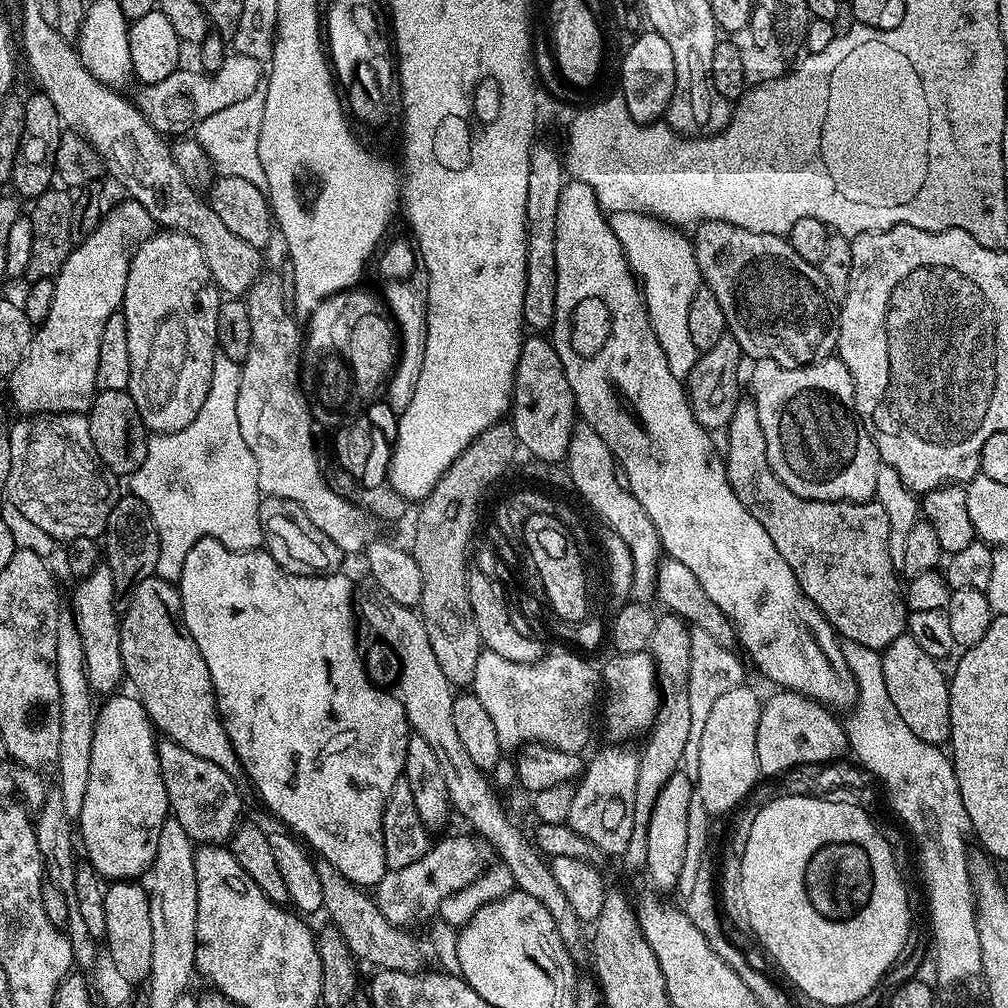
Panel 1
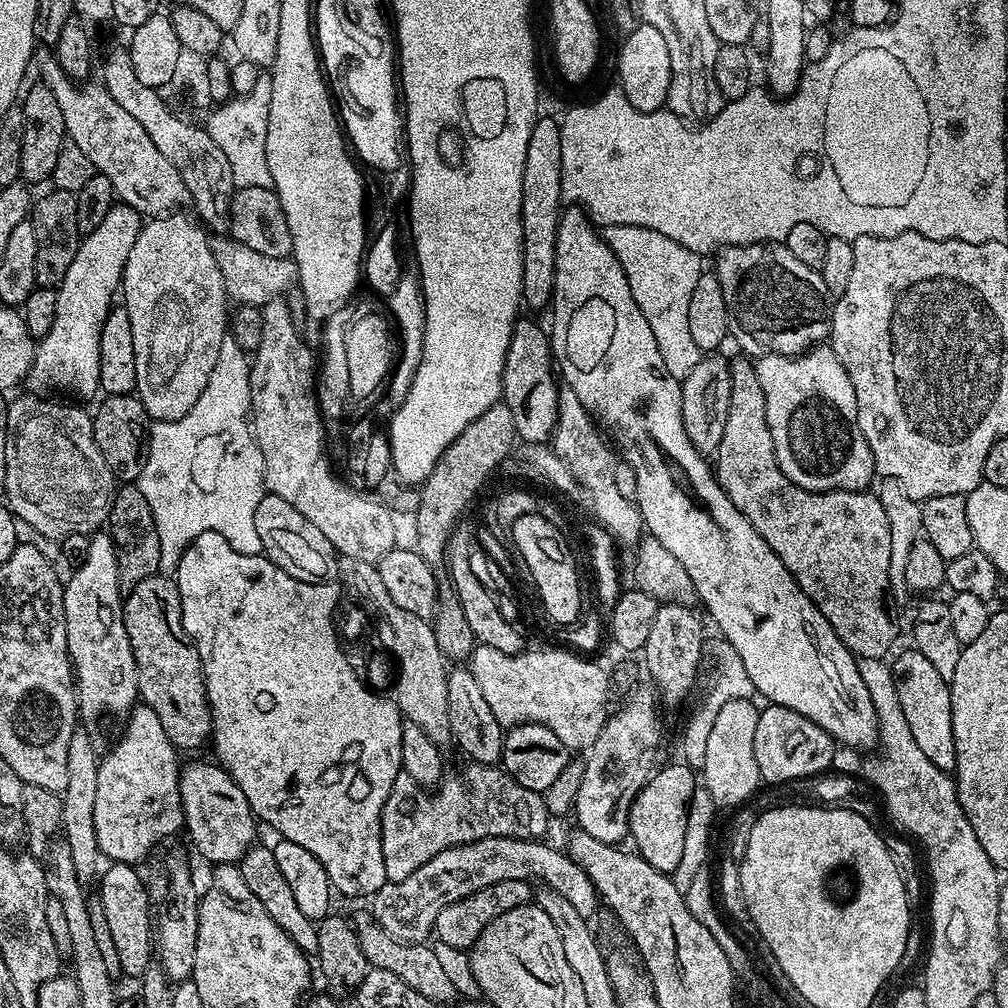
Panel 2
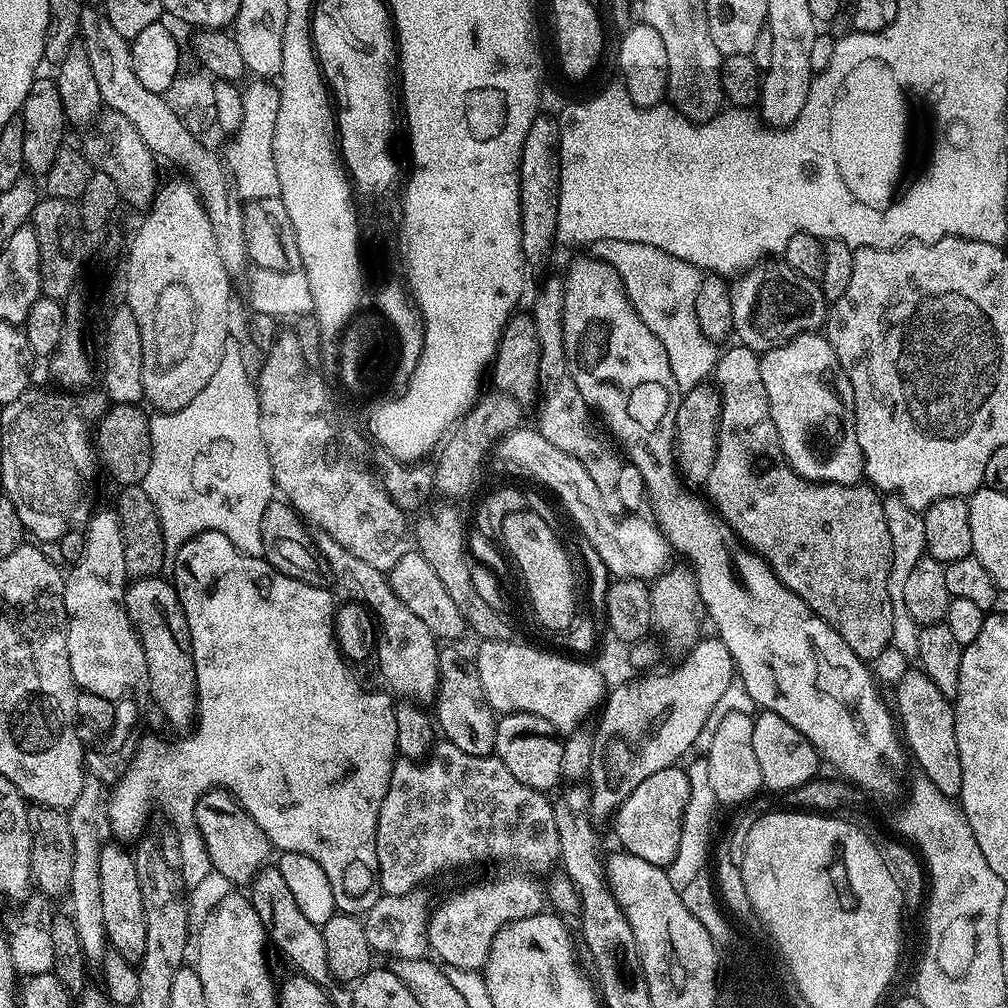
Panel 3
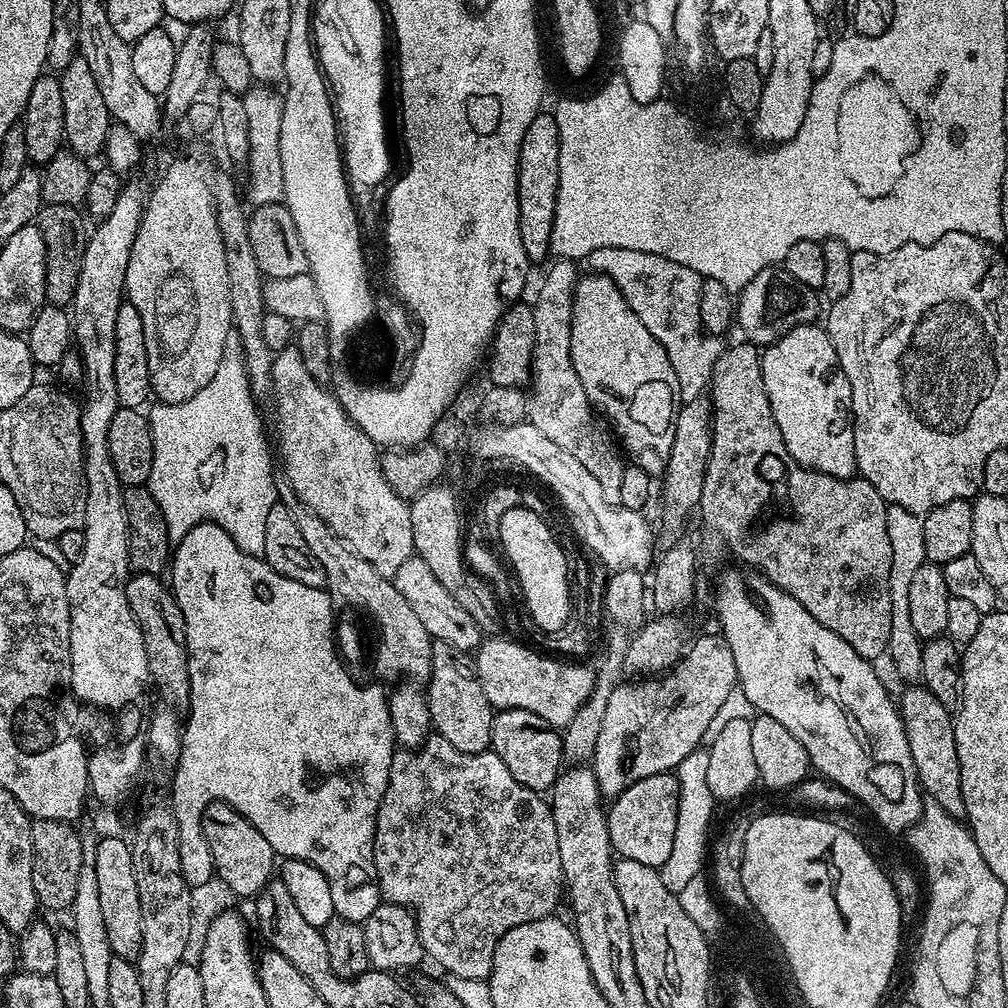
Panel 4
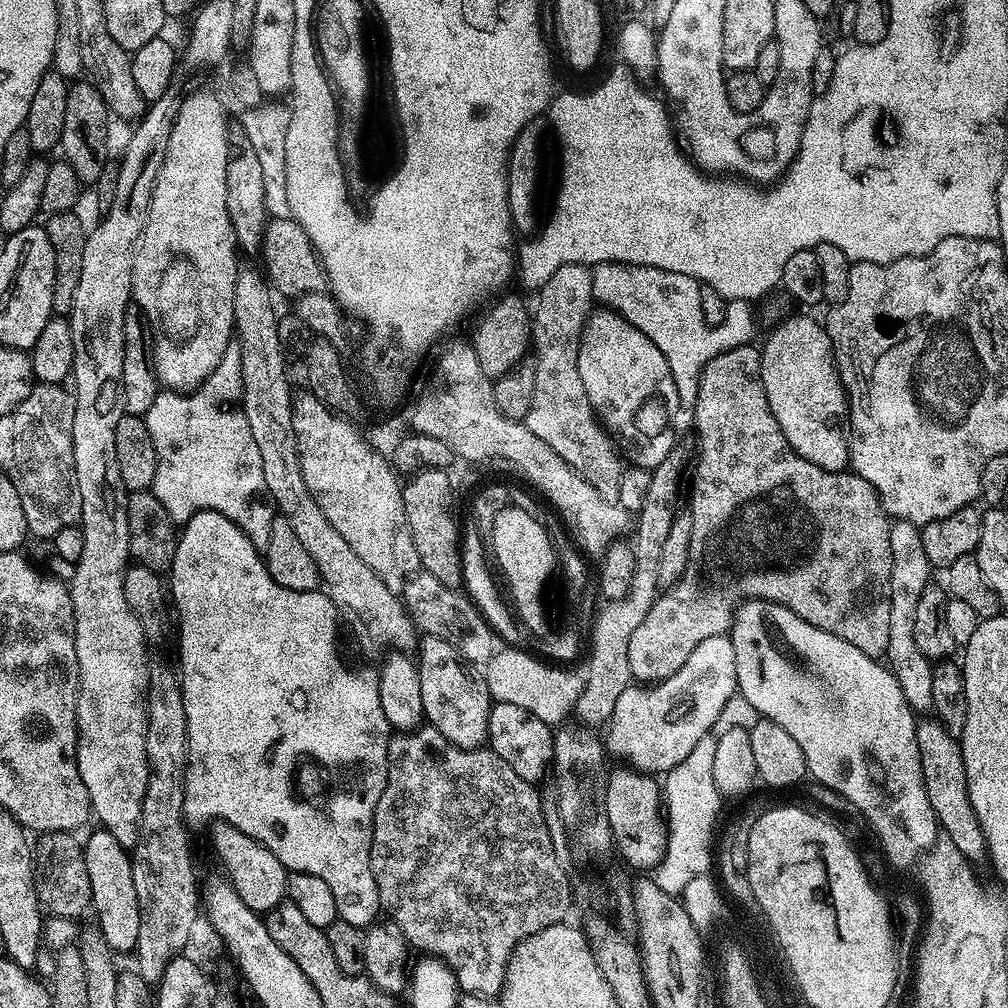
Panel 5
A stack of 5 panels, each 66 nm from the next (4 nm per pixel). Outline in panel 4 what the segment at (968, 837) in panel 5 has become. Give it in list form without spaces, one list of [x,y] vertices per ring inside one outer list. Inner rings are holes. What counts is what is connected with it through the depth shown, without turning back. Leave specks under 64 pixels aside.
[[[908,686],[898,696],[900,716],[904,719],[906,738],[910,742],[910,754],[916,763],[916,779],[923,793],[935,804],[942,806],[946,814],[964,816],[962,798],[962,774],[958,762],[958,746],[954,738],[954,716],[923,686]],[[917,687],[917,688],[916,688]],[[929,795],[929,796],[928,796]]]

